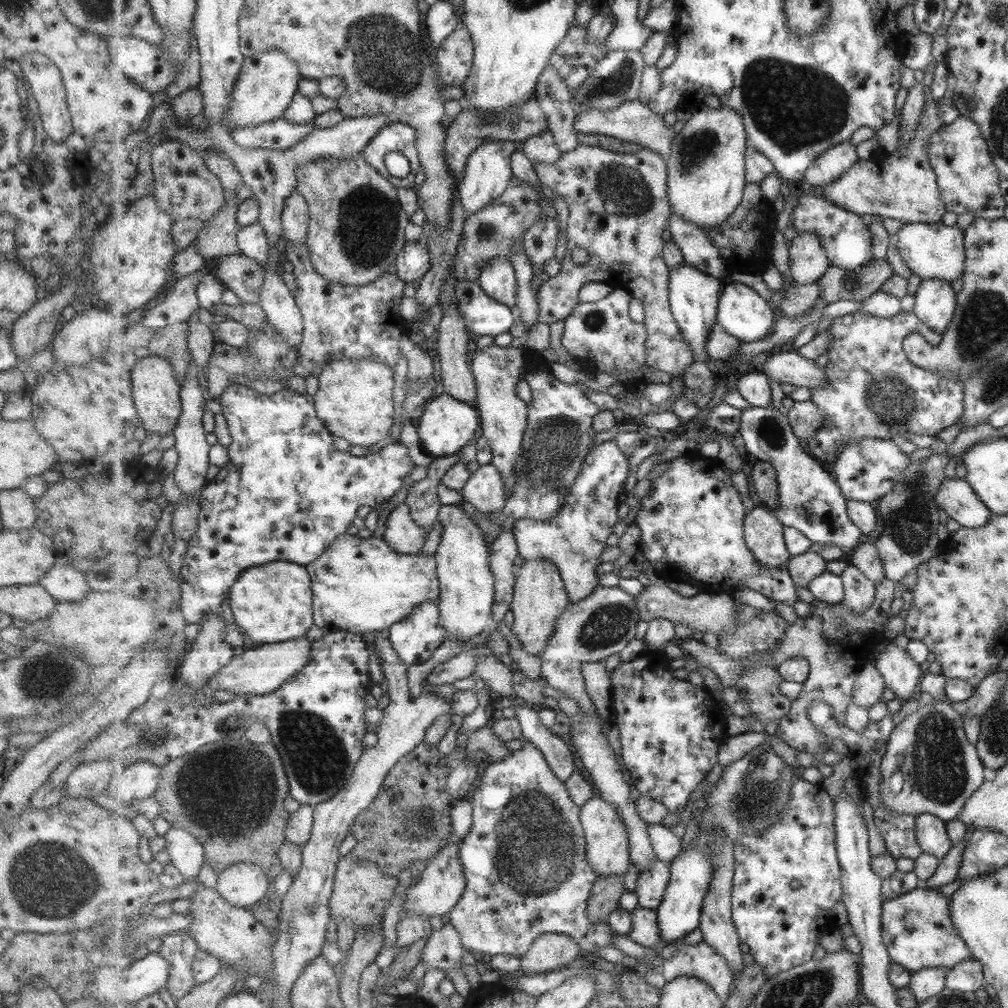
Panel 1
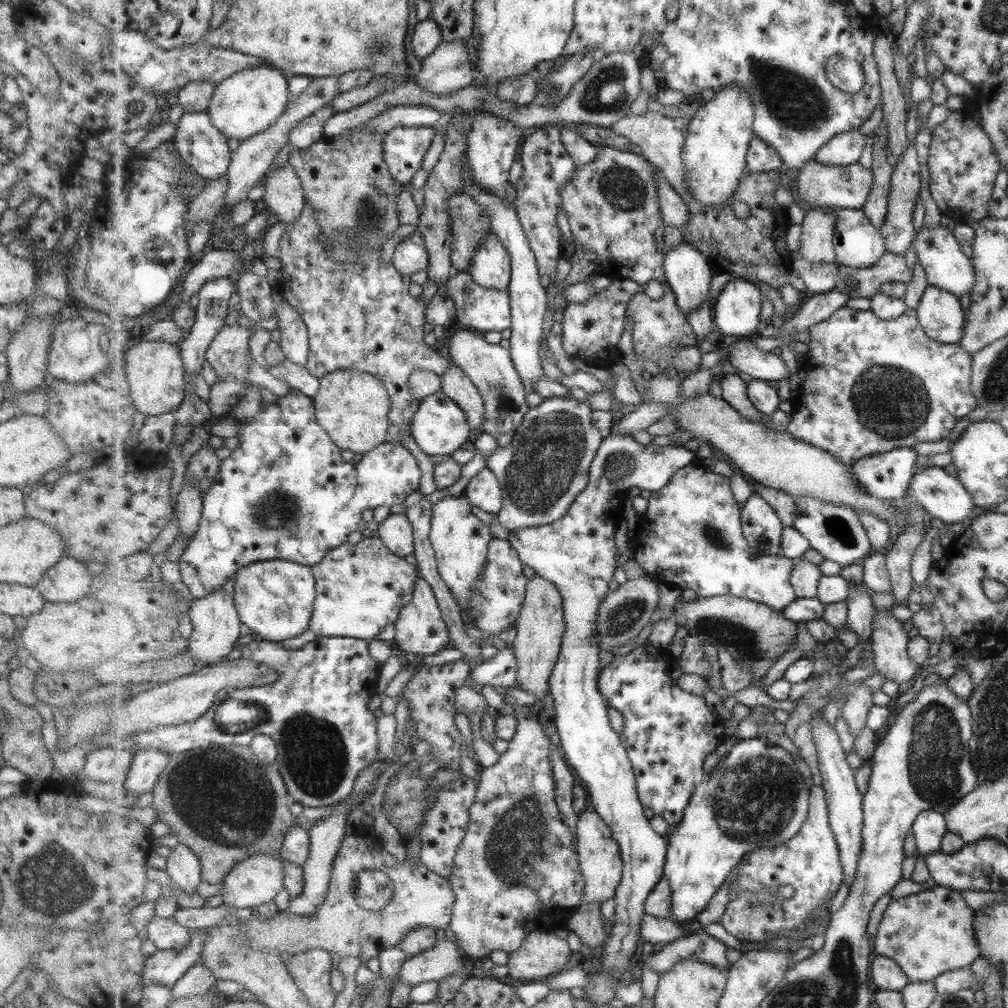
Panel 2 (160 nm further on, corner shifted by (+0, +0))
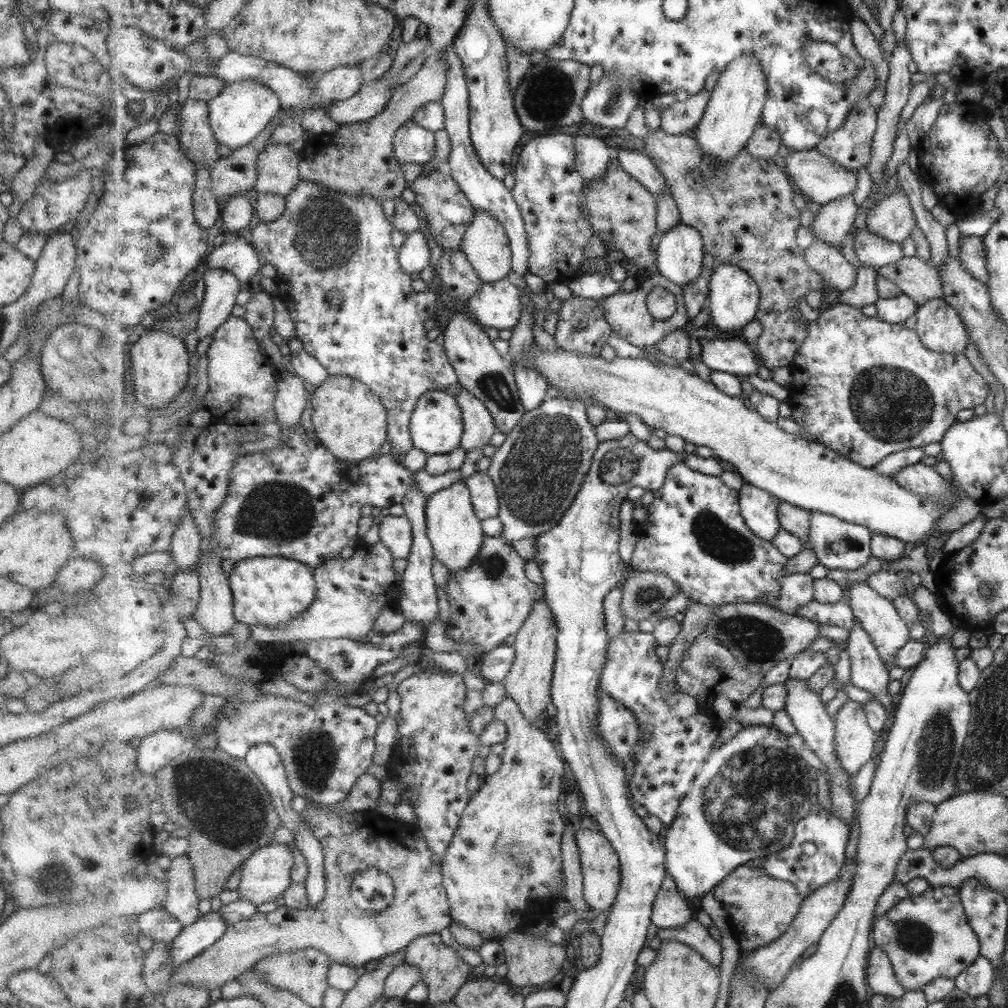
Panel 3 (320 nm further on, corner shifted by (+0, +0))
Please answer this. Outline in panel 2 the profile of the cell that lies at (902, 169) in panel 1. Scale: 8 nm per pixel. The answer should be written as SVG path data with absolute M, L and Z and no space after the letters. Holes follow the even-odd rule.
M817 159L809 161L801 167L797 178L798 193L809 206L837 207L837 209L861 210L869 202L873 186L875 186L874 172L871 168L864 168L859 163L849 166L827 166Z

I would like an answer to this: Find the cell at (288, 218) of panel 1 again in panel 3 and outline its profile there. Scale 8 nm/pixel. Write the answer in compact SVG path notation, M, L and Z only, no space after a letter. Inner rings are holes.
M271 143L259 155L258 158L258 181L256 188L257 193L277 194L281 198L287 198L289 194L295 192L295 185L300 181L300 152L291 147L291 144Z

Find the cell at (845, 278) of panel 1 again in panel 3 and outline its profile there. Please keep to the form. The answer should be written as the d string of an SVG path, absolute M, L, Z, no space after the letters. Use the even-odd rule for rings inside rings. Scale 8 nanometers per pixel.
M905 257L880 268L880 276L890 278L917 306L934 298L943 298L940 274L936 267L920 257Z

